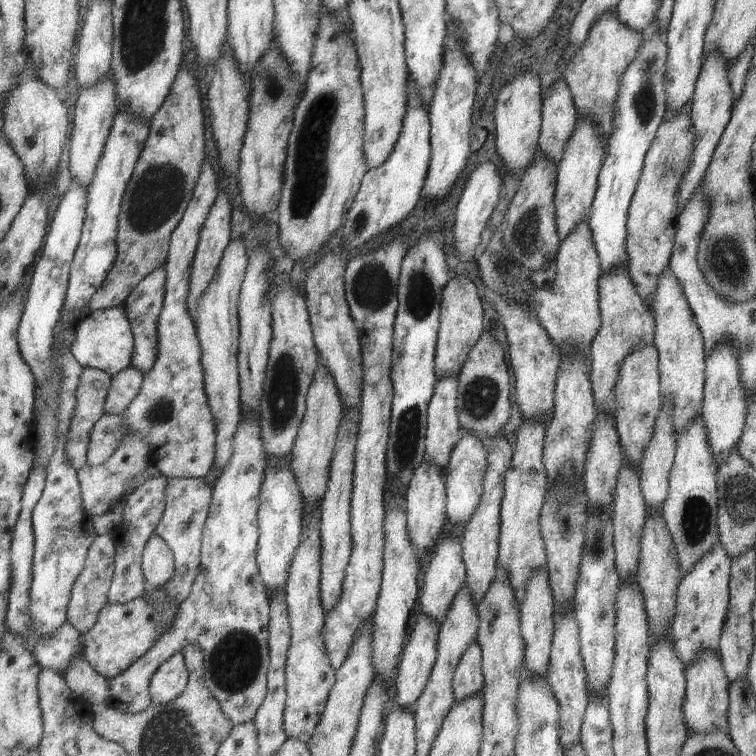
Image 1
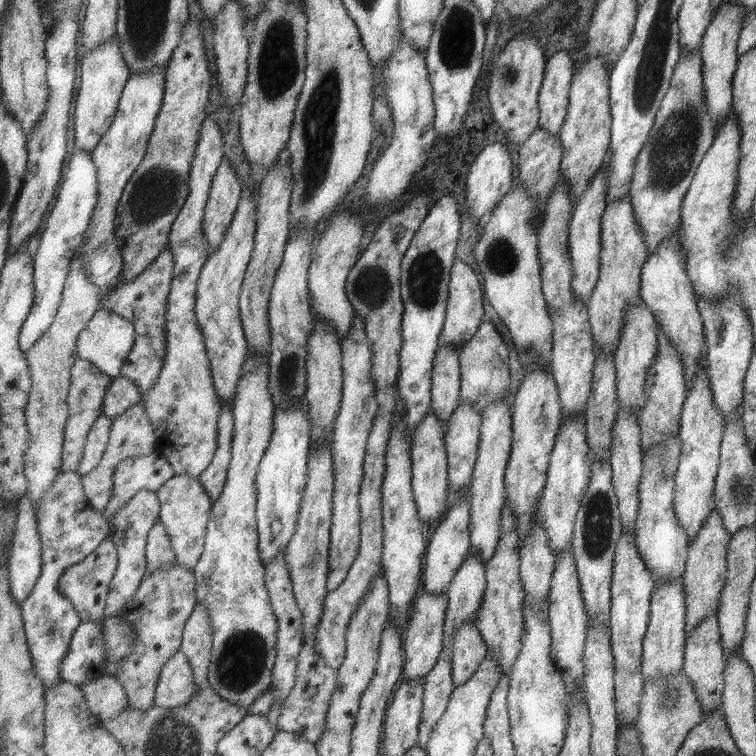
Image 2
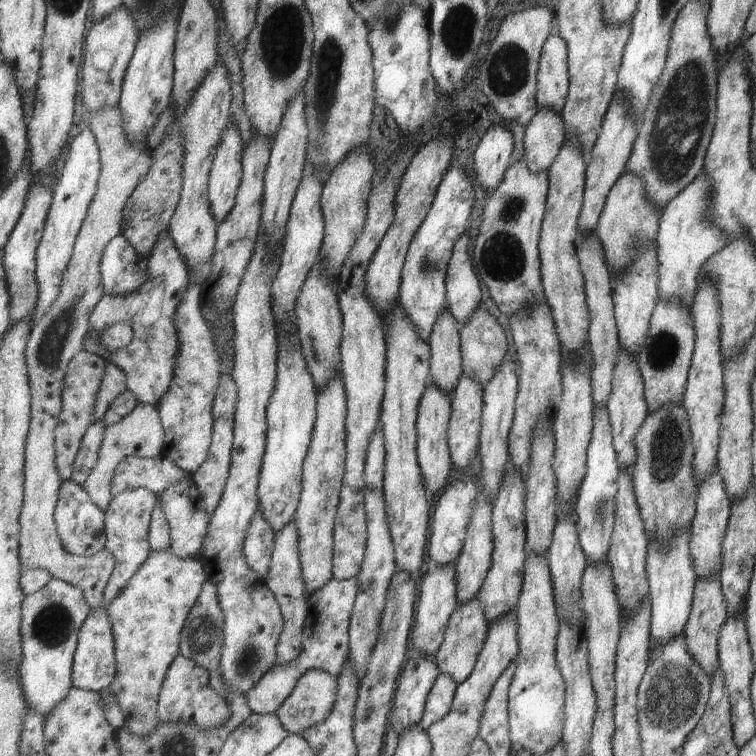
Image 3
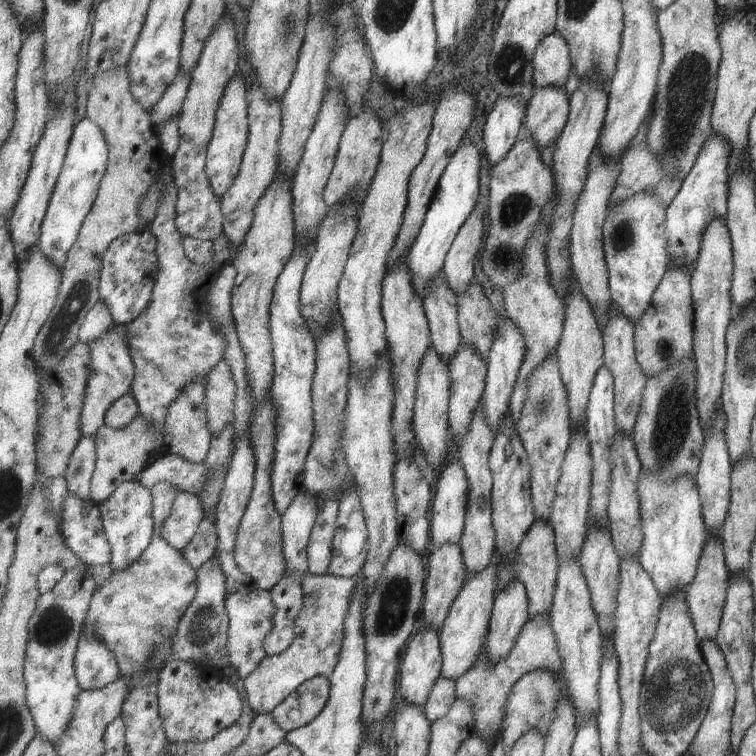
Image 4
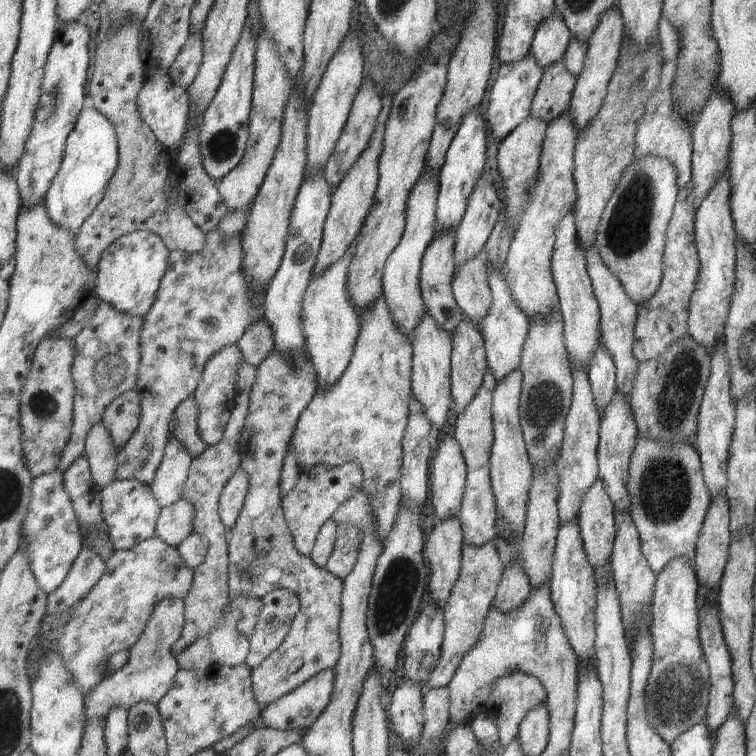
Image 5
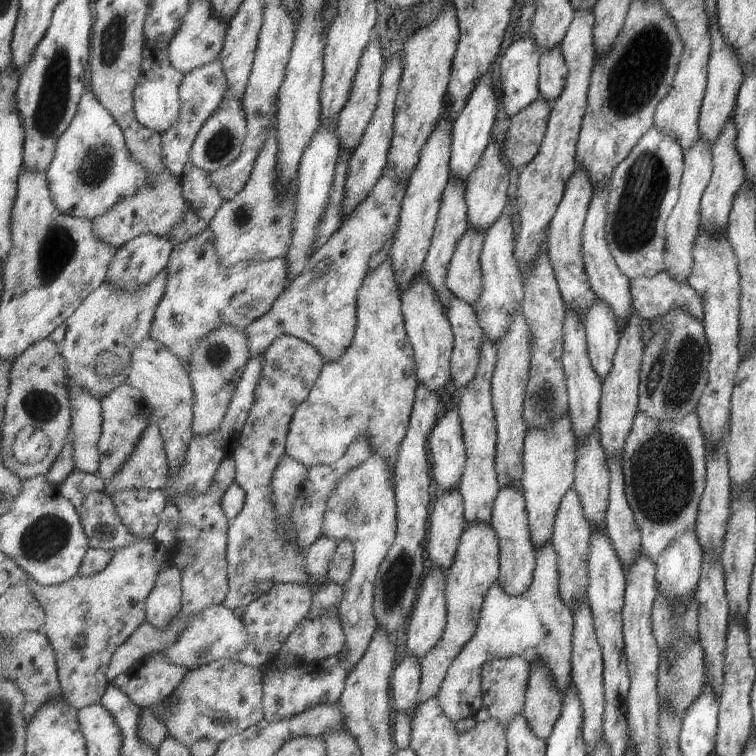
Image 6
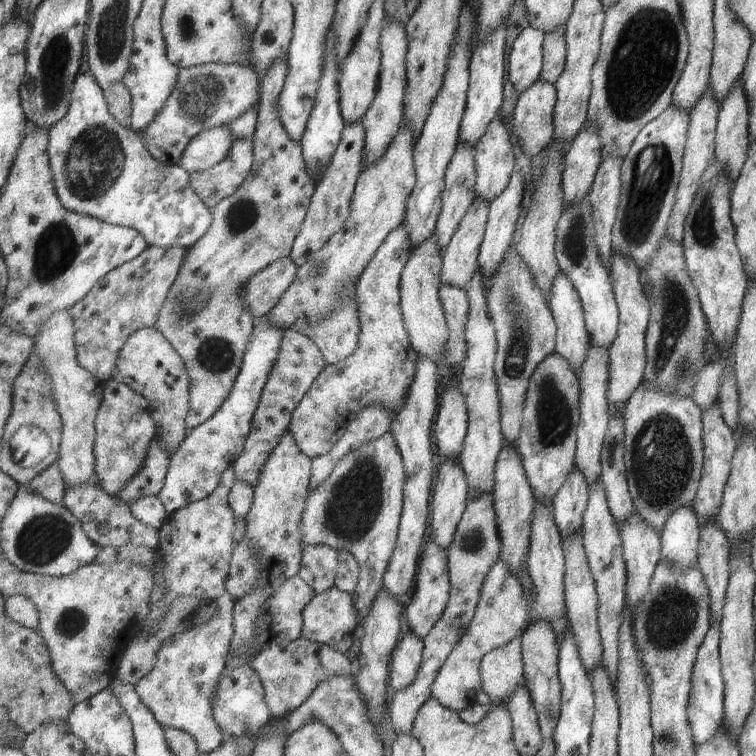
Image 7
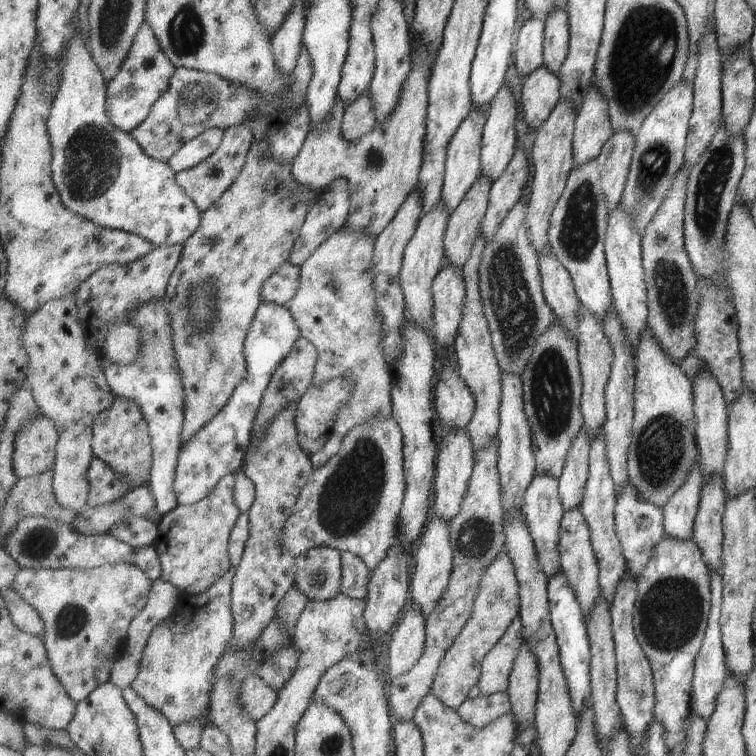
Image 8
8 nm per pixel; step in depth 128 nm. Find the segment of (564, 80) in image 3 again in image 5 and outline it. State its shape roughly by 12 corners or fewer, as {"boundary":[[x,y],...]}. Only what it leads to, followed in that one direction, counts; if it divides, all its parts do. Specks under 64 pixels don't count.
{"boundary":[[556,12],[538,28],[531,54],[545,70],[564,60],[572,36]]}

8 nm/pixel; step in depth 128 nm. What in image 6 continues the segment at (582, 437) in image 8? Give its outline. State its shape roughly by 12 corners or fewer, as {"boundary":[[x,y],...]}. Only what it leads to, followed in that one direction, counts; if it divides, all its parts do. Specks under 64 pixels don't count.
{"boundary":[[575,488],[563,497],[553,546],[560,595],[589,600],[592,528]]}

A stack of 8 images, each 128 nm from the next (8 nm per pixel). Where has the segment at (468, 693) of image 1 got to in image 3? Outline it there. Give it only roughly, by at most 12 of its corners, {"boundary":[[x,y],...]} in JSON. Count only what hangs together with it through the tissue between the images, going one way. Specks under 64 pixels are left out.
{"boundary":[[478,597],[459,604],[433,660],[464,683],[490,636]]}

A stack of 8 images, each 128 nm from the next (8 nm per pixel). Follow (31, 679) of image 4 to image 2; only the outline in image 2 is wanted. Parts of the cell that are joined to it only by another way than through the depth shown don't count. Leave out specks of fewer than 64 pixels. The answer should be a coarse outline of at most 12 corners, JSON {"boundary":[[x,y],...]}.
{"boundary":[[63,470],[37,522],[44,565],[21,607],[36,673],[63,682],[83,623],[68,569],[110,536],[82,475]]}

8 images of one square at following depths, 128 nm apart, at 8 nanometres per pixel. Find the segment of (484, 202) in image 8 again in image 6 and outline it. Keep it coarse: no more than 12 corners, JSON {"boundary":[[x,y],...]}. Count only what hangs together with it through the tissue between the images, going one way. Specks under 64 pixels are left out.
{"boundary":[[467,231],[446,278],[451,292],[473,306],[484,291],[486,232]]}

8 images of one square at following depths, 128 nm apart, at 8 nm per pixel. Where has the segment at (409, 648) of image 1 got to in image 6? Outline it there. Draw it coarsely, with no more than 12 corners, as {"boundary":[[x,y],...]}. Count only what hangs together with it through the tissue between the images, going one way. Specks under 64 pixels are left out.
{"boundary":[[459,489],[438,493],[427,550],[445,574],[467,529]]}

